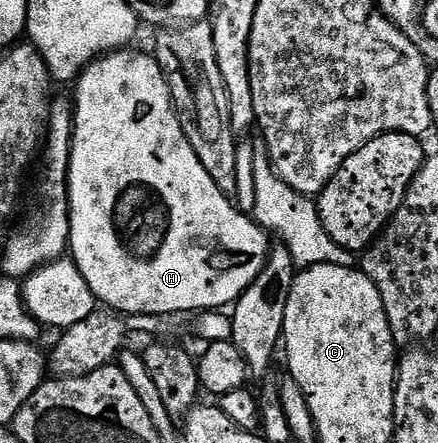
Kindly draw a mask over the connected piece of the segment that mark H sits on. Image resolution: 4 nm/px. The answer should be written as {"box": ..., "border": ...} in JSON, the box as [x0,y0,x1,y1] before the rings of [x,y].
{"box":[68,51,272,316],"border":[[[115,51],[97,61],[93,65],[86,66],[77,78],[78,85],[78,106],[73,106],[74,115],[74,139],[70,145],[70,174],[68,175],[68,195],[70,196],[70,248],[69,256],[72,258],[74,265],[79,269],[80,275],[87,281],[88,287],[94,292],[95,297],[101,304],[107,305],[110,309],[119,309],[122,315],[127,314],[150,314],[152,316],[171,315],[170,313],[190,313],[193,309],[197,311],[222,311],[227,307],[233,306],[238,298],[242,296],[242,292],[246,290],[253,281],[262,274],[262,269],[266,266],[266,259],[270,255],[272,248],[271,238],[265,229],[261,227],[253,218],[247,215],[243,210],[239,209],[237,204],[227,194],[220,191],[218,184],[212,179],[212,175],[208,175],[208,171],[204,171],[204,163],[200,163],[200,159],[196,155],[196,151],[192,147],[192,143],[188,143],[186,133],[182,129],[182,121],[178,118],[178,111],[174,108],[174,96],[170,94],[170,85],[166,81],[166,73],[158,66],[157,60],[153,56],[150,57],[146,53],[130,53],[131,51]]]}

